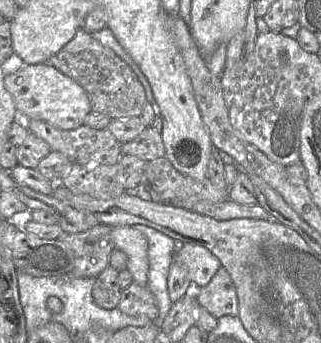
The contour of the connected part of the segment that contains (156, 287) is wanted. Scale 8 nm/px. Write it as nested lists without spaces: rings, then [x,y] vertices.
[[[136,224],[135,229],[143,233],[148,240],[149,281],[148,287],[154,294],[159,307],[155,324],[161,326],[169,313],[173,302],[169,297],[168,277],[177,242],[172,237],[152,227]]]

